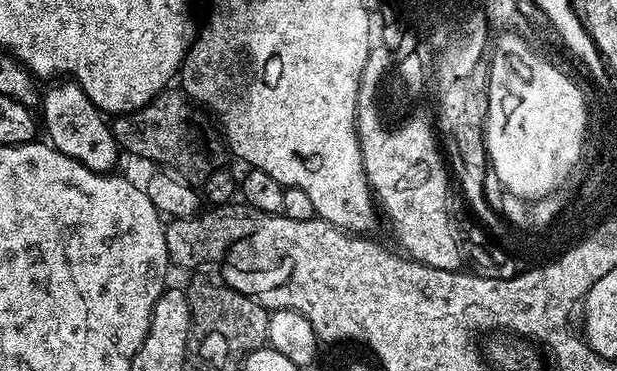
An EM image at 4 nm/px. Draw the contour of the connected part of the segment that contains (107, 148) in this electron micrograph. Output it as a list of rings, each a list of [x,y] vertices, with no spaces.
[[[61,79],[54,83],[57,84],[47,91],[45,89],[41,97],[41,123],[42,126],[43,123],[45,125],[48,142],[59,152],[73,157],[79,164],[94,172],[112,172],[121,151],[102,111],[89,101],[88,95],[74,80]]]

